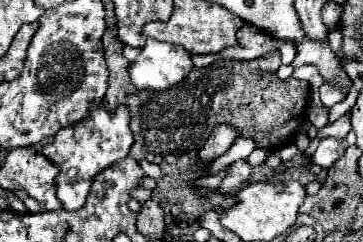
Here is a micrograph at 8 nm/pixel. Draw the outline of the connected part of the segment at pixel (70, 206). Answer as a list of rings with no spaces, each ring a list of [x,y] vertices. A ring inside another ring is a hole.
[[[90,105],[90,115],[84,121],[74,123],[72,127],[60,129],[54,135],[54,141],[42,149],[42,153],[54,165],[60,167],[60,173],[56,179],[56,193],[58,193],[58,199],[64,203],[66,211],[80,209],[90,193],[92,177],[104,171],[116,159],[122,159],[130,153],[134,139],[128,123],[130,123],[130,113],[126,105],[118,105],[114,113],[106,111],[104,105]],[[106,119],[114,119],[114,123],[108,123]]]

